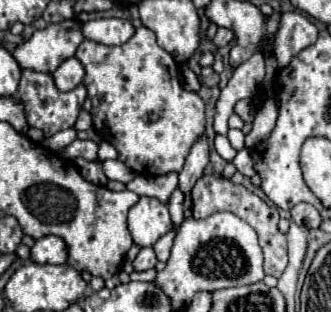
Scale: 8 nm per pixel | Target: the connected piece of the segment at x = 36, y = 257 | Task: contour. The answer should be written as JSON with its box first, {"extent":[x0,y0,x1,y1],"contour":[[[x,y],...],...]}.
{"extent":[29,237,67,263],"contour":[[[43,237],[43,239],[37,239],[35,245],[31,247],[31,257],[29,257],[33,263],[65,263],[67,261],[67,247],[65,243],[59,239],[59,237]]]}

